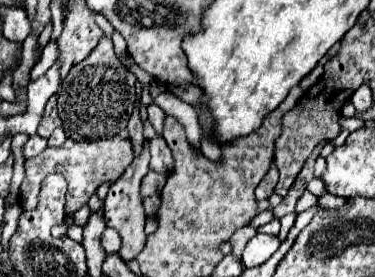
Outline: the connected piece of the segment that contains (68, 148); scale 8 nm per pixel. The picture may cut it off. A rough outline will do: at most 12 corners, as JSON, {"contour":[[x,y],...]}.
{"contour":[[128,134],[65,140],[25,160],[19,204],[33,210],[41,180],[63,174],[75,214],[133,162]]}

